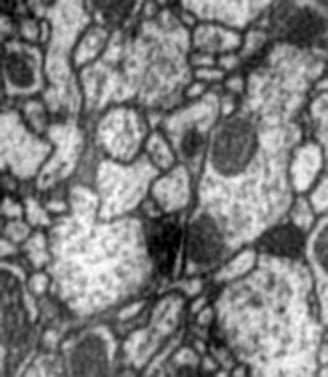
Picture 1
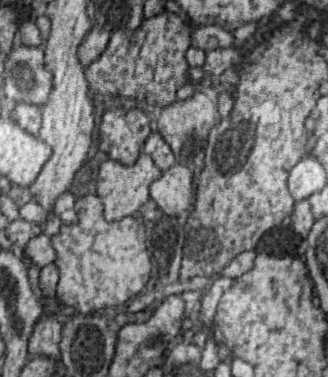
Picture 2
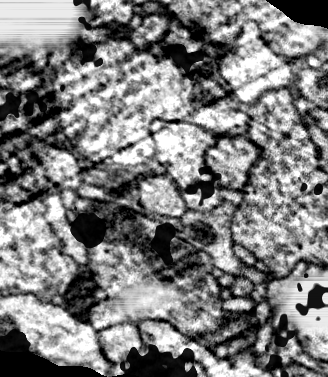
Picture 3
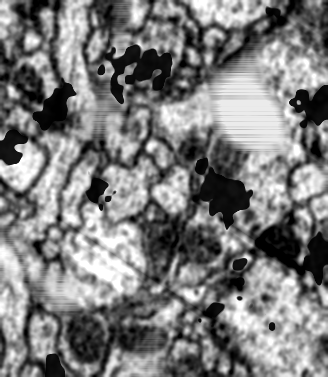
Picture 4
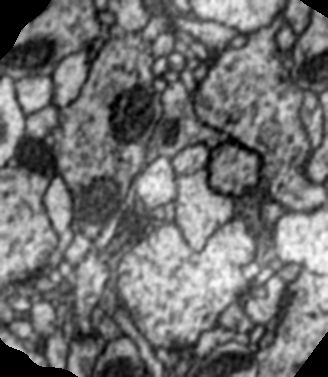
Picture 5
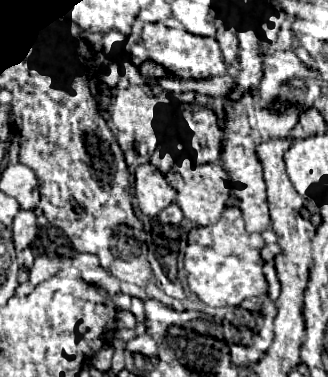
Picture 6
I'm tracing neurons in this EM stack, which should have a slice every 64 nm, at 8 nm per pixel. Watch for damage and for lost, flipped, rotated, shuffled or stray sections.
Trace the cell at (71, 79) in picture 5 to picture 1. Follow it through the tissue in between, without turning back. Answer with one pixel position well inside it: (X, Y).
(307, 163)

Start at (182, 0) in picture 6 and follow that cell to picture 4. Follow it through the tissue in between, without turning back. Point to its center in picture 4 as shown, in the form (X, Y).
(123, 5)

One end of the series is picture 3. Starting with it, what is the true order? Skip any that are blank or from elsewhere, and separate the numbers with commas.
3, 5, 1, 2, 4, 6

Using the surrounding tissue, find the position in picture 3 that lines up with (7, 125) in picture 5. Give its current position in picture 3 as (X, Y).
(74, 333)

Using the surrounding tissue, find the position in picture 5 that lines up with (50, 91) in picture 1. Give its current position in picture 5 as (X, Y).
(313, 178)

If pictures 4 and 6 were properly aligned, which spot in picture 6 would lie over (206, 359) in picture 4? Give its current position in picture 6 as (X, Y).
(121, 359)

